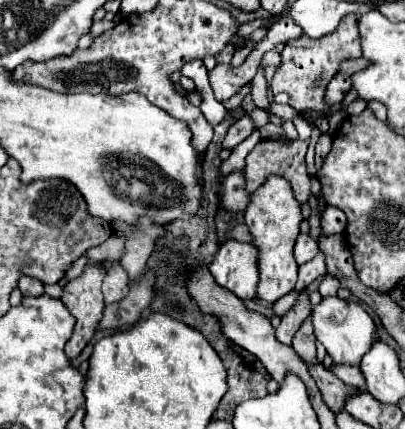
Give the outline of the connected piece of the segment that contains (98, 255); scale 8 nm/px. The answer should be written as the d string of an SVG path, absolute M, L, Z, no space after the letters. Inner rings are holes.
M110 236L102 246L90 248L86 252L88 262L102 262L102 260L110 260L110 262L118 262L122 256L122 248L124 248L124 240L120 236Z

